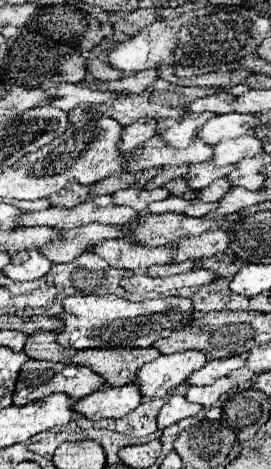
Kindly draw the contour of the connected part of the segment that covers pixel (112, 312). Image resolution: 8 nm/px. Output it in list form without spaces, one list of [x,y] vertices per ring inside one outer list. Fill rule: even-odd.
[[[74,295],[64,299],[64,311],[58,315],[62,319],[62,329],[58,331],[56,343],[72,349],[96,349],[96,347],[150,347],[154,341],[168,337],[172,331],[186,327],[192,321],[192,301],[186,297],[166,297],[166,299],[150,299],[150,301],[124,301],[118,297],[92,297],[92,295]]]

